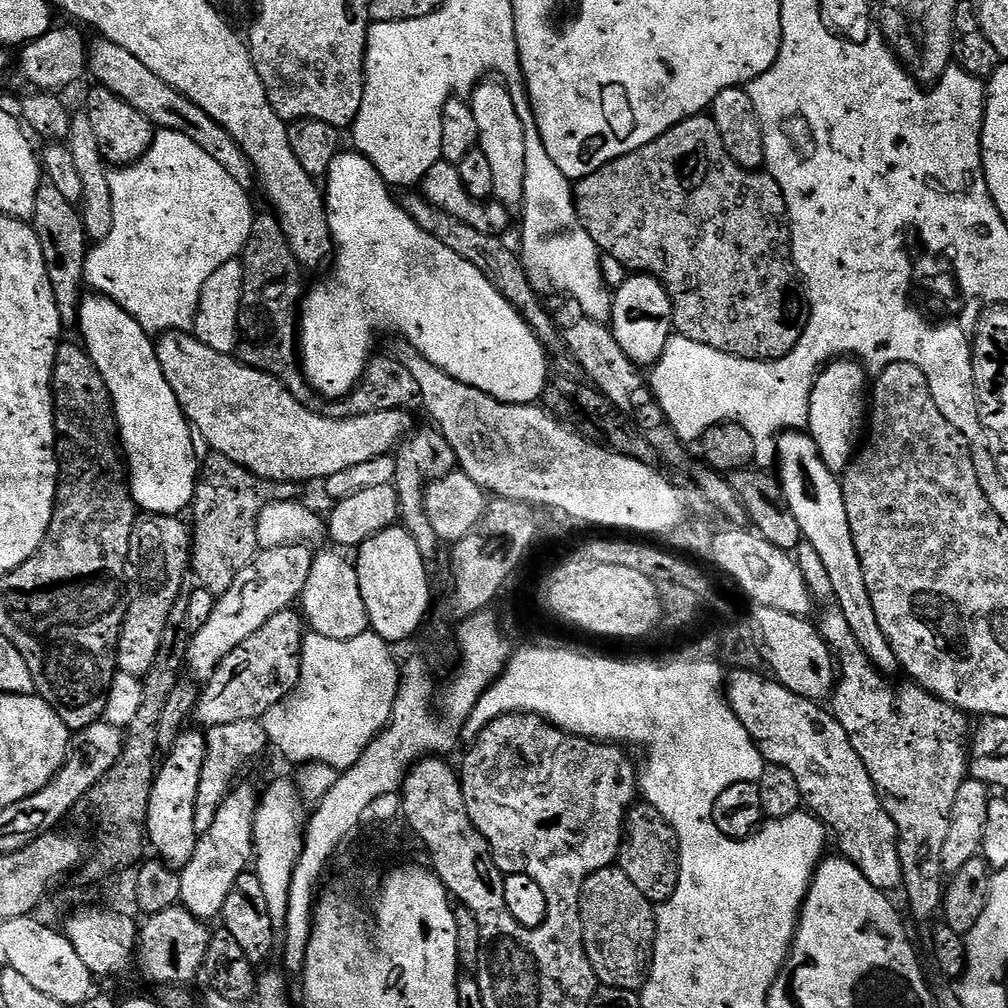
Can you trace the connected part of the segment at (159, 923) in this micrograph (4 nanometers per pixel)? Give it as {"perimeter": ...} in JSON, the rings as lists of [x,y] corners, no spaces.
{"perimeter":[[[182,906],[167,908],[158,914],[147,917],[143,921],[138,932],[138,968],[148,980],[153,980],[156,984],[168,984],[164,986],[188,986],[192,979],[201,975],[206,958],[206,950],[210,939],[210,928],[203,920],[197,920]]]}

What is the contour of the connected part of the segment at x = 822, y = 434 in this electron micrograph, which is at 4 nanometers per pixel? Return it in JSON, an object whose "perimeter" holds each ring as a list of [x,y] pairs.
{"perimeter":[[[855,359],[833,360],[831,364],[819,369],[810,394],[807,435],[818,446],[825,466],[837,474],[842,474],[852,463],[866,428],[866,389],[870,380],[864,377],[864,372],[865,365]]]}

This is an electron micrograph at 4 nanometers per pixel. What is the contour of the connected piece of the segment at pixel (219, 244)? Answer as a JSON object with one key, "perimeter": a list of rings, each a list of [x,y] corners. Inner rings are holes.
{"perimeter":[[[163,130],[157,131],[155,138],[152,139],[152,145],[140,160],[133,164],[113,167],[108,173],[108,185],[114,206],[114,226],[110,226],[110,234],[102,244],[104,257],[99,260],[96,254],[89,255],[86,265],[87,287],[93,293],[108,297],[122,310],[126,310],[126,314],[130,314],[130,318],[137,320],[144,327],[144,331],[149,334],[188,332],[193,327],[196,312],[199,310],[199,294],[202,286],[206,286],[214,270],[218,270],[226,262],[237,259],[248,244],[248,239],[252,237],[254,211],[252,212],[252,200],[248,197],[249,189],[238,186],[238,182],[234,182],[234,178],[230,178],[230,174],[226,174],[226,170],[222,170],[222,165],[214,162],[214,158],[210,158],[210,154],[206,154],[206,150],[198,146],[198,142],[190,142],[190,138],[186,138],[186,134],[181,132]]]}

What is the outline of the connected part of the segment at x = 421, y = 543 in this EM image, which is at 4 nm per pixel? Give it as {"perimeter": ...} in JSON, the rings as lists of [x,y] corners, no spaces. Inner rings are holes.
{"perimeter":[[[438,430],[432,432],[413,431],[396,449],[396,478],[394,487],[400,503],[400,520],[402,527],[414,538],[418,550],[424,555],[425,561],[432,562],[436,556],[438,541],[434,534],[434,526],[430,526],[430,518],[426,518],[424,497],[429,487],[451,472],[457,471],[456,455],[446,442],[444,435]]]}

